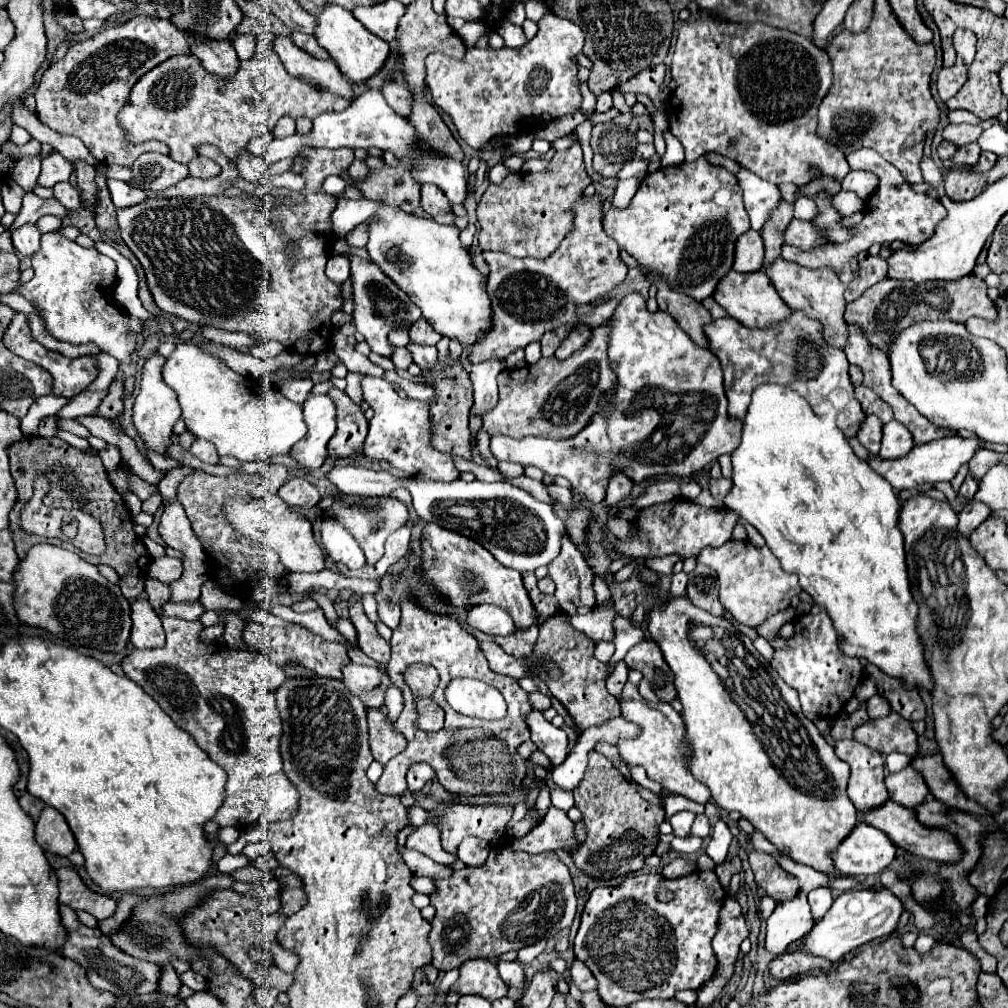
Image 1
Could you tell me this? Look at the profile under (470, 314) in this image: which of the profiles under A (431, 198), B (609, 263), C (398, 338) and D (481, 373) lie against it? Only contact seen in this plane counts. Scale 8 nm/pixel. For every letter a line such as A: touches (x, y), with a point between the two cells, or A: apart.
A: touches (440, 222)
B: touches (490, 305)
C: apart
D: apart

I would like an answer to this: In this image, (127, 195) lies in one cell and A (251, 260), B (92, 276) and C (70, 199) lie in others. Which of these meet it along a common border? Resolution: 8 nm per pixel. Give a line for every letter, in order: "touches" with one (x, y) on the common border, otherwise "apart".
A: touches (132, 205)
B: apart
C: apart

